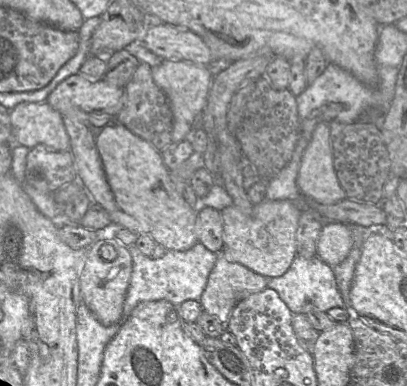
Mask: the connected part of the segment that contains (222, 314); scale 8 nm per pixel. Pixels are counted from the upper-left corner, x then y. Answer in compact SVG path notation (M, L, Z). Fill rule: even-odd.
M218 255L199 303L226 330L231 313L243 298L267 288L266 277Z

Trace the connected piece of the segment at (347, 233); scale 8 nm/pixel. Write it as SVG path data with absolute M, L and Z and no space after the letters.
M336 221L324 223L317 243L317 257L331 267L343 262L353 247L351 225Z

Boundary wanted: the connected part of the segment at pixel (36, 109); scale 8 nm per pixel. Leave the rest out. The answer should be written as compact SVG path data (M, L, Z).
M23 102L10 110L12 148L25 146L29 149L44 145L57 151L71 151L69 135L61 113L48 102Z

